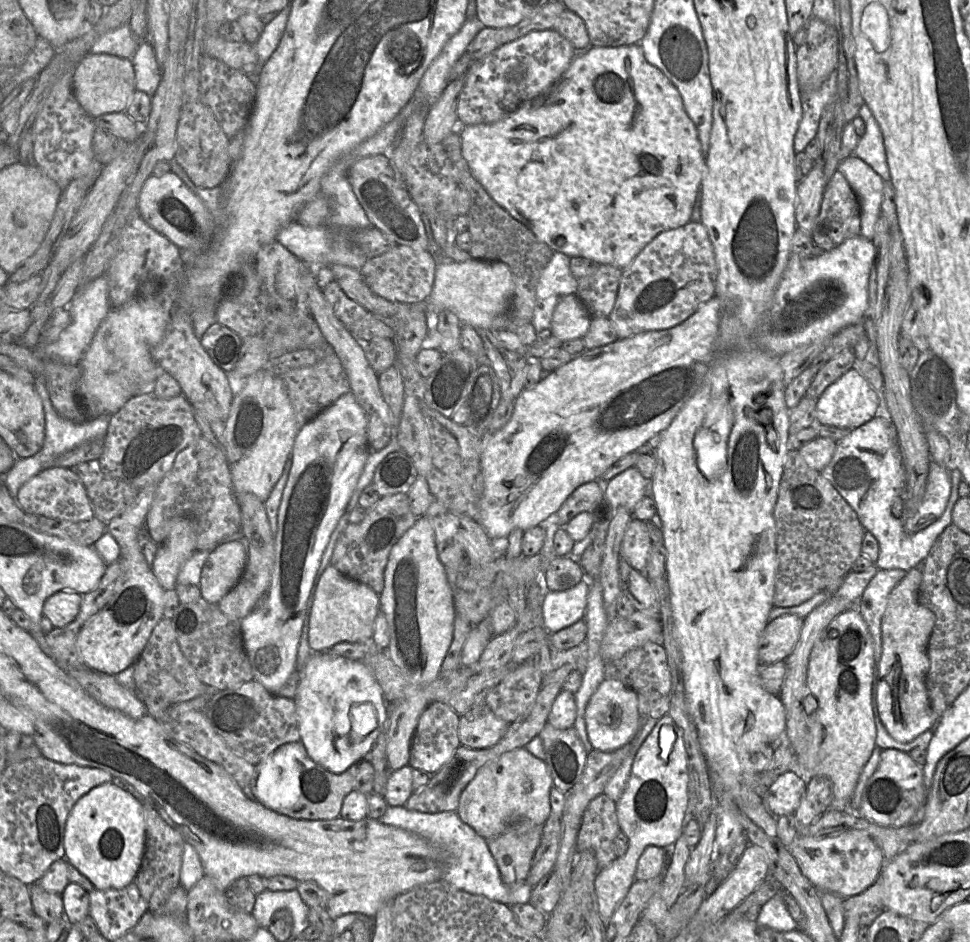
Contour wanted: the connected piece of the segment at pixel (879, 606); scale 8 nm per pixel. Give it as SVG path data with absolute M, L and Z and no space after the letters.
M901 569L879 570L858 600L857 609L867 624L873 638L874 668L871 697L875 723L874 699L877 699L877 664L879 664L883 652L881 633L882 617L886 610L891 591L906 574L907 572Z

